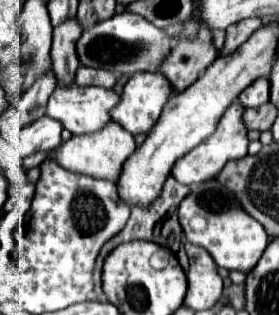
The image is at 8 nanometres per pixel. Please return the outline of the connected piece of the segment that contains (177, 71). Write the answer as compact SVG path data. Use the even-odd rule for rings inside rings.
M202 28L194 40L180 40L164 58L158 72L166 76L174 92L182 92L188 88L188 84L198 80L198 76L210 66L210 62L216 60L216 56L218 52L212 46L212 34L210 30Z

